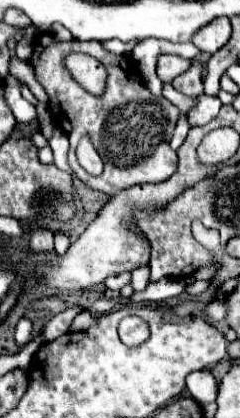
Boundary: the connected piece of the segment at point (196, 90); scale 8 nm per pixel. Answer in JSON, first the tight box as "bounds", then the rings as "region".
{"bounds":[173,60,203,96],"region":[[[193,60],[193,66],[189,68],[189,72],[185,72],[185,74],[181,74],[181,76],[177,76],[175,80],[173,80],[173,86],[175,86],[175,90],[179,90],[179,92],[183,92],[185,96],[201,96],[203,94],[203,88],[201,88],[201,84],[203,84],[203,80],[201,80],[201,64],[197,62],[197,60]]]}

